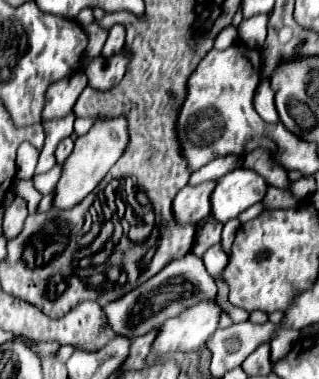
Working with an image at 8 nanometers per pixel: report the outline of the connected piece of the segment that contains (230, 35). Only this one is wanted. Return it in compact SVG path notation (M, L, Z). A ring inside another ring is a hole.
M227 26L227 28L215 38L215 48L217 48L217 50L225 50L225 48L229 48L233 42L237 42L237 28Z

